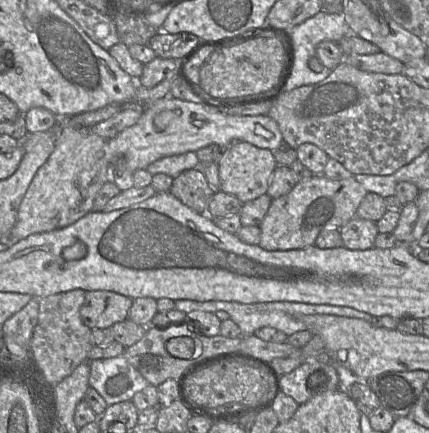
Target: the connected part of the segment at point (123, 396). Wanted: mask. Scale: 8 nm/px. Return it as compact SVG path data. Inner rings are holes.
M123 356L90 361L89 387L94 388L109 405L130 401L133 396L147 387L149 382Z

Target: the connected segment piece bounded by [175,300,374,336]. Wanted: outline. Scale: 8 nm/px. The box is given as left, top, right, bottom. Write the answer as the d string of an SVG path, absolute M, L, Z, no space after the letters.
M176 300L175 309L187 313L192 311L205 311L205 312L217 312L223 310L229 314L230 319L238 325L241 331L241 336L254 335L255 331L262 327L272 327L284 332L287 336L290 336L298 331L306 330L305 324L302 322L302 316L314 315L314 314L328 314L349 318L358 318L365 321L370 321L372 315L358 311L354 308L346 306L335 306L329 304L308 304L301 302L261 302L254 304L243 304L233 301L206 301L197 302L192 300Z

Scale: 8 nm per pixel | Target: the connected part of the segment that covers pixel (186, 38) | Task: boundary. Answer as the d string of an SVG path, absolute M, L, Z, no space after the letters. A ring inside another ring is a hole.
M157 29L157 33L150 39L148 46L157 57L179 60L198 43L199 38L191 33L181 32L177 34L165 33L163 29Z

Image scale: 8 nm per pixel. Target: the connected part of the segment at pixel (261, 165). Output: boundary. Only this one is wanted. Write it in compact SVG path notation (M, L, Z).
M236 141L225 148L217 166L220 190L235 196L245 204L267 193L277 163L269 149L262 149L244 141Z

